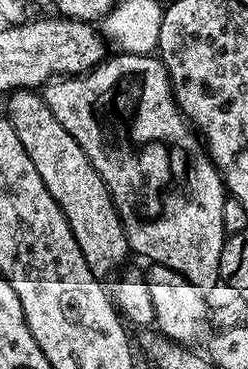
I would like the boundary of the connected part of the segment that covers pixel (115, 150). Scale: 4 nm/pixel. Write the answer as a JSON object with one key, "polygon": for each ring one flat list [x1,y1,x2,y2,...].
{"polygon":[[117,53,104,61,101,61,91,71,81,73,79,76,57,77,49,81,43,87,43,98,52,110,52,114,62,123,62,126,74,136,82,150,89,156,94,169,101,175,103,182,109,188,113,202,116,204,117,213,120,215,124,226,125,236,128,239,129,249,140,256,148,259,149,263,166,266,175,272,182,274,192,285,196,285,202,290,219,283,222,246,227,236,225,228,222,226,222,206,228,195,224,182,215,168,215,164,209,159,205,147,198,143,197,135,193,132,191,125,184,119,183,113,176,104,176,99,172,92,172,84,169,81,169,74,163,62,152,54,138,55,136,53]]}

